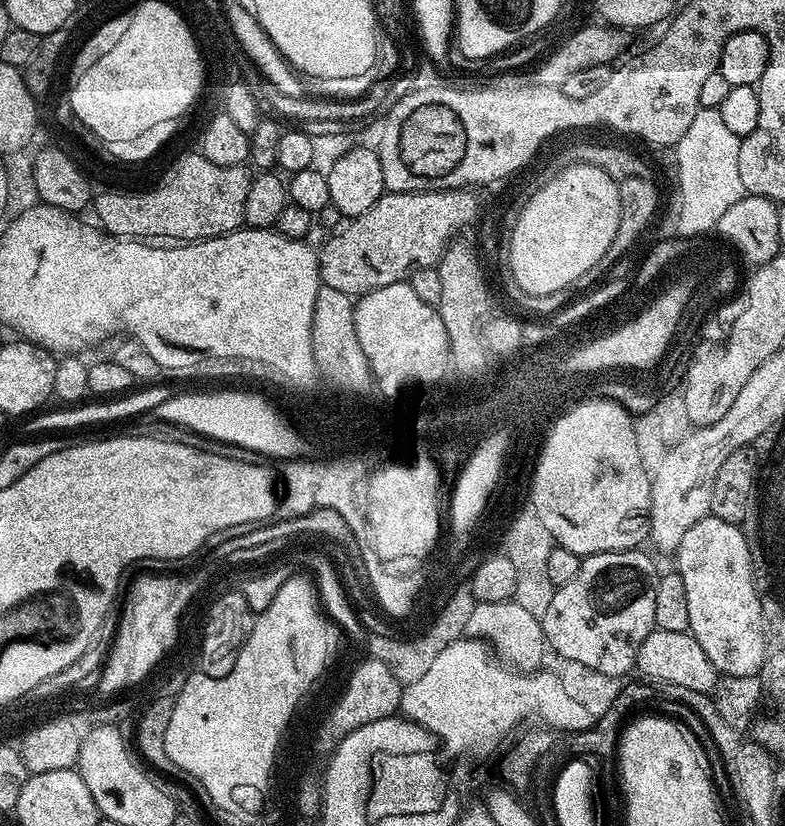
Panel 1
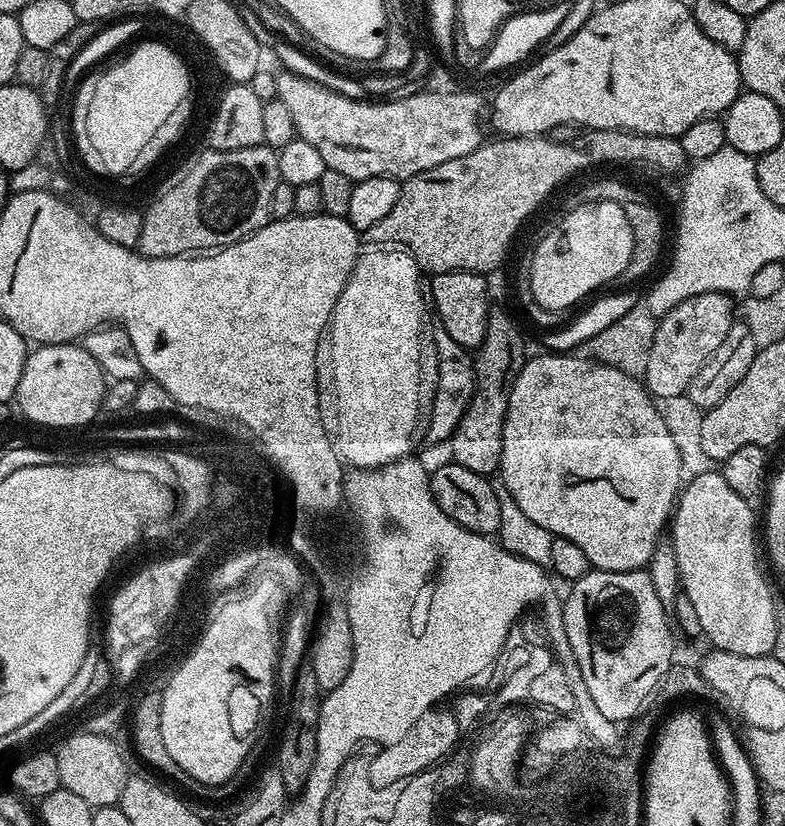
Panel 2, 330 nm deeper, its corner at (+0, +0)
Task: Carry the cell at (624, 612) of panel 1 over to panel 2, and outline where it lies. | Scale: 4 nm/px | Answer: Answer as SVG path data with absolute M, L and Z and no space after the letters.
M589 570L582 579L575 581L569 588L572 589L569 590L568 596L566 592L562 600L564 625L566 638L570 638L570 650L574 650L578 670L582 670L582 682L586 682L590 698L594 698L598 710L604 717L617 722L625 722L624 720L628 719L631 721L641 711L639 708L643 706L644 699L659 689L660 680L673 666L673 629L670 627L669 613L658 600L653 583L644 570L635 572Z

